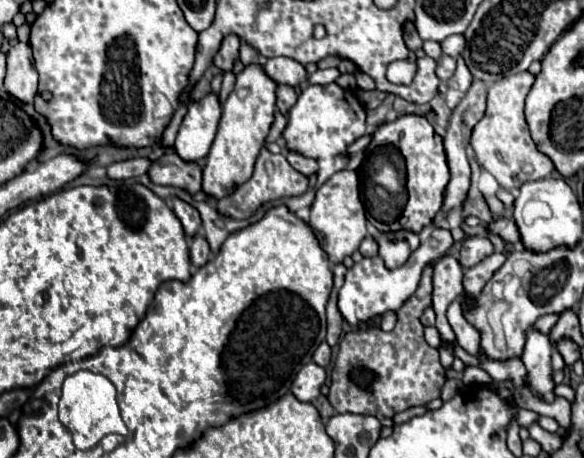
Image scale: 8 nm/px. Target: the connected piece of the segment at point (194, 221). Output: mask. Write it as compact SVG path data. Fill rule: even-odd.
M171 197L171 207L173 207L175 215L179 217L179 221L181 221L187 235L193 237L195 233L201 231L201 217L199 217L197 209L193 209L193 205L181 201L179 197Z

